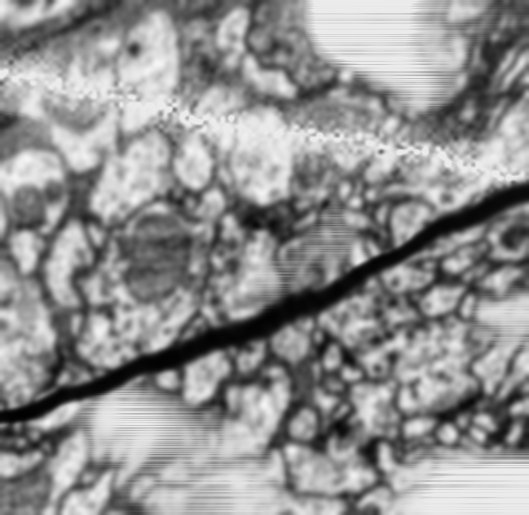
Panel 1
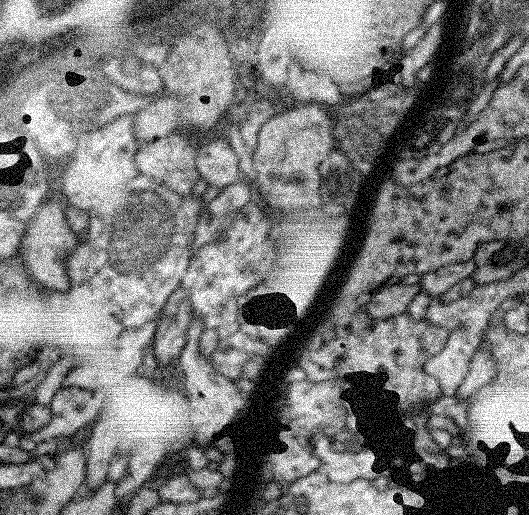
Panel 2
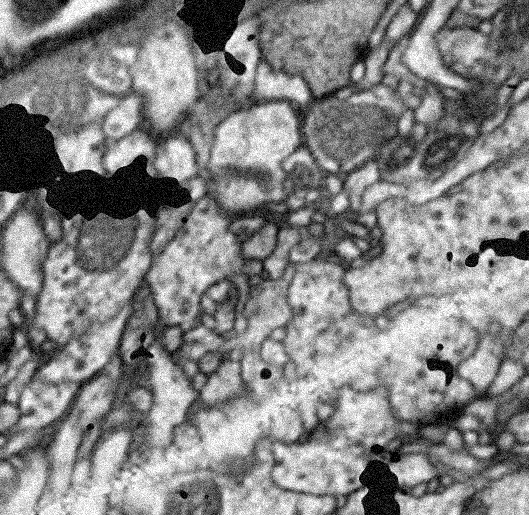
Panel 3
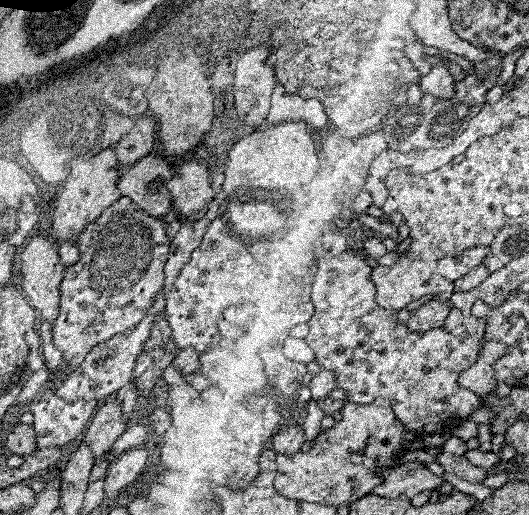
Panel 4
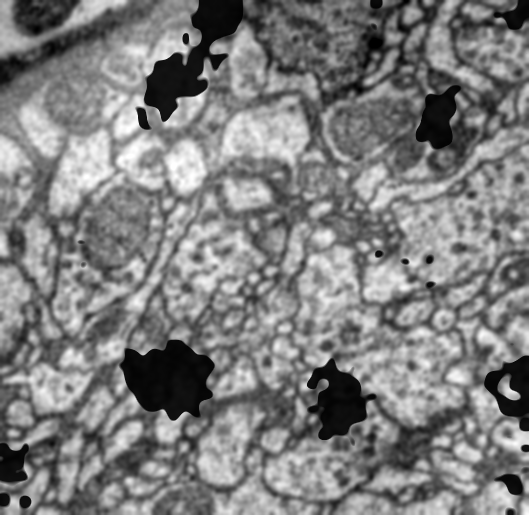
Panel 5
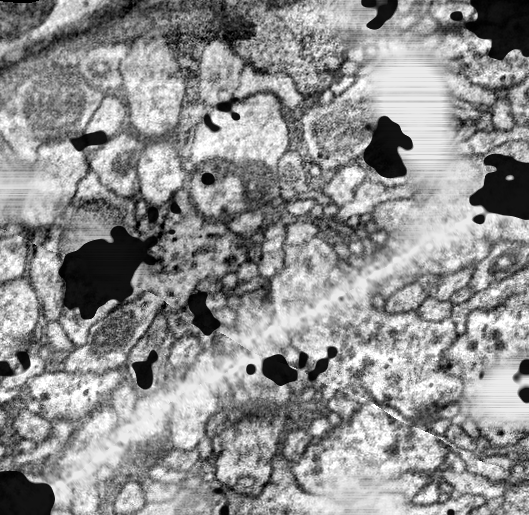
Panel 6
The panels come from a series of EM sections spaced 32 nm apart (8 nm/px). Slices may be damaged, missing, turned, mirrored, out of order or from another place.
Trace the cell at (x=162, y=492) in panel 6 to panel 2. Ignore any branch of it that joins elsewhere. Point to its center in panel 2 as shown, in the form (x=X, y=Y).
(x=178, y=490)

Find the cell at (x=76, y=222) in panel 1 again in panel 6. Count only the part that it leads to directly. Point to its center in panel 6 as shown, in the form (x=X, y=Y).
(x=46, y=268)

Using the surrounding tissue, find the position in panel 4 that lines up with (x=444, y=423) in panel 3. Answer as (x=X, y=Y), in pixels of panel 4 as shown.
(x=446, y=432)

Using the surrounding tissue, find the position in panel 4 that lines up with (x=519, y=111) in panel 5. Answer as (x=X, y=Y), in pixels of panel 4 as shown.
(x=515, y=84)

